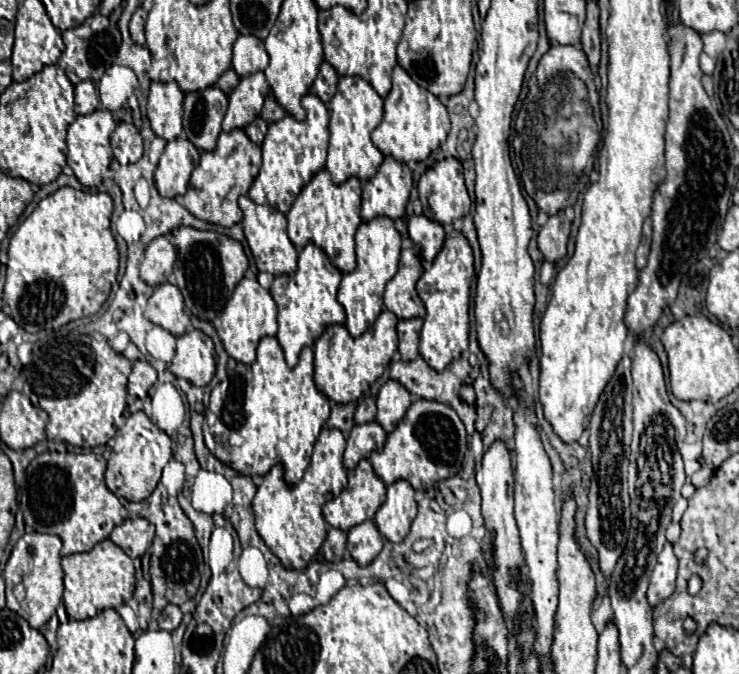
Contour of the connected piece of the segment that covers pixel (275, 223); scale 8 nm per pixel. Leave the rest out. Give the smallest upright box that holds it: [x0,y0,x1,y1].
[238,196,298,276]

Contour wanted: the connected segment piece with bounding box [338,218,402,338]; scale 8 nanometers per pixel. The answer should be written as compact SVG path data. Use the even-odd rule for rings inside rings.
M374 218L370 222L362 222L356 232L356 270L342 276L342 284L338 290L338 302L346 310L346 328L350 336L362 336L372 328L376 316L382 312L382 294L386 282L396 274L398 258L400 258L402 238L394 228L390 218Z

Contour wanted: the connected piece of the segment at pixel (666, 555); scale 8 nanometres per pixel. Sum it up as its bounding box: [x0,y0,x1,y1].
[648,544,678,606]

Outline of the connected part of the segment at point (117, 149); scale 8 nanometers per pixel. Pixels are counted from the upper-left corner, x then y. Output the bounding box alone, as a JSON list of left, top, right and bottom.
[110,122,142,164]

